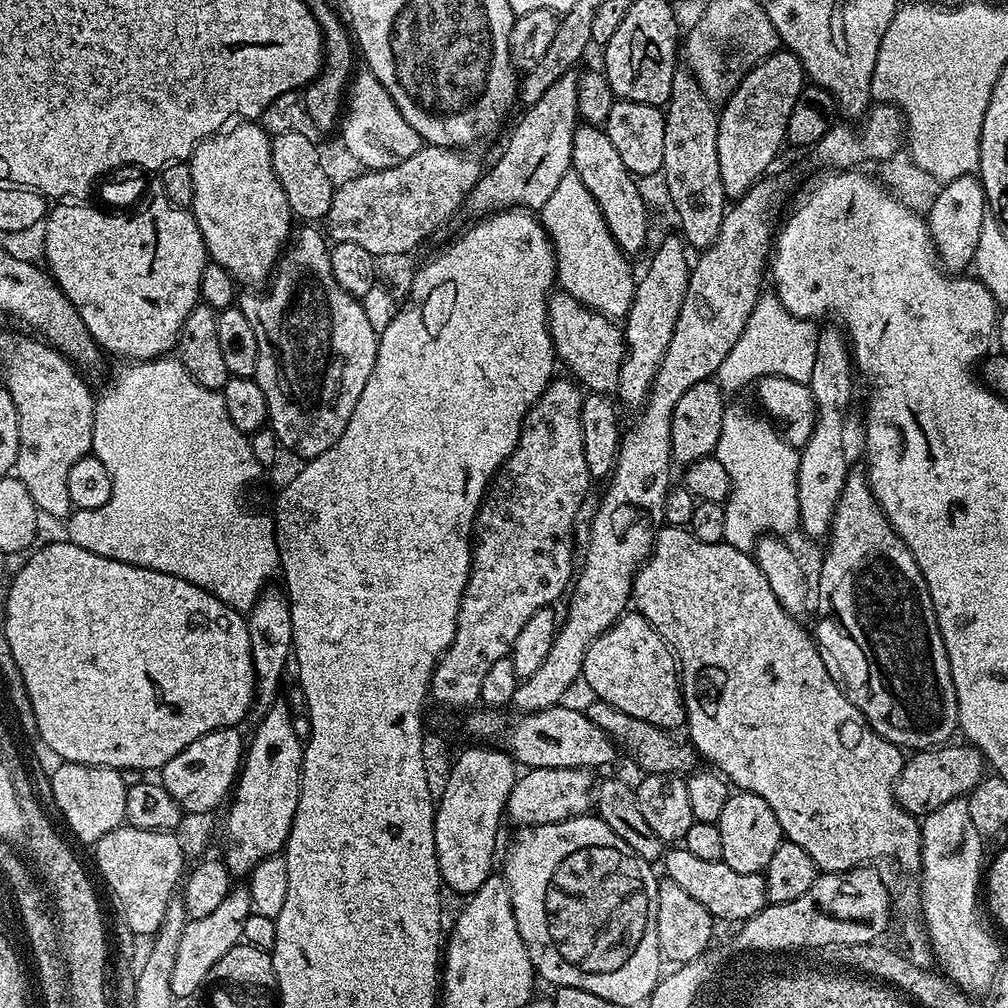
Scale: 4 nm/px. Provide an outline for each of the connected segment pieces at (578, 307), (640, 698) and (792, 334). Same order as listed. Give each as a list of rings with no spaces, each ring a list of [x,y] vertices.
[[[556,290],[548,297],[548,333],[552,335],[559,363],[563,367],[565,364],[588,392],[612,394],[617,391],[625,347],[621,325],[615,319],[580,304],[569,292]]]
[[[635,610],[625,611],[619,620],[615,620],[601,636],[596,636],[594,642],[586,650],[584,658],[583,683],[588,683],[591,695],[597,700],[610,702],[610,706],[618,706],[626,714],[639,720],[650,722],[665,730],[676,730],[685,723],[684,698],[682,695],[682,680],[678,675],[678,661],[668,643],[654,630],[654,626],[646,617]]]
[[[774,294],[761,295],[754,306],[734,350],[726,354],[718,380],[725,389],[744,388],[762,376],[785,376],[791,380],[806,382],[814,374],[814,354],[818,350],[818,328],[811,320],[803,320],[782,306]]]

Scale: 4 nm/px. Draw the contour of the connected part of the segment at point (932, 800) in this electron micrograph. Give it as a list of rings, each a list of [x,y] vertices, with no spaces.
[[[968,742],[956,743],[916,750],[905,759],[902,770],[896,776],[894,791],[896,801],[912,816],[923,818],[938,810],[938,806],[946,806],[946,802],[967,797],[984,779],[986,761],[980,749]]]

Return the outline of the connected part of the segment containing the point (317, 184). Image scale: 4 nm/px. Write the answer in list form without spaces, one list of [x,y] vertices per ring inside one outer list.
[[[307,131],[296,133],[278,133],[271,137],[272,169],[278,178],[280,188],[286,194],[293,217],[300,222],[323,221],[330,208],[334,183],[328,177],[324,164],[320,161],[320,152]]]

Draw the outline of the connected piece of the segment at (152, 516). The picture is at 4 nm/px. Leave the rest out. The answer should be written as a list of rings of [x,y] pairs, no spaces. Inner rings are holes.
[[[157,358],[143,362],[125,363],[125,368],[112,380],[112,393],[108,400],[99,401],[98,408],[102,413],[102,428],[104,424],[104,448],[97,447],[94,455],[112,472],[112,497],[106,506],[98,509],[98,514],[72,514],[67,517],[67,539],[73,544],[82,546],[82,550],[90,550],[99,556],[111,560],[121,560],[139,568],[149,568],[162,574],[170,574],[182,578],[199,588],[205,588],[214,598],[218,598],[226,606],[236,612],[247,613],[256,604],[256,599],[264,591],[268,580],[278,572],[280,551],[276,549],[276,525],[271,519],[251,512],[244,505],[244,491],[259,478],[262,465],[254,458],[249,437],[230,422],[230,414],[226,414],[226,402],[223,391],[207,388],[197,382],[176,358]]]

